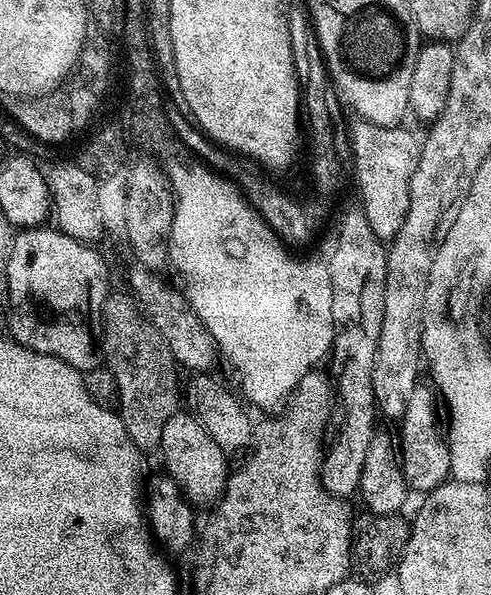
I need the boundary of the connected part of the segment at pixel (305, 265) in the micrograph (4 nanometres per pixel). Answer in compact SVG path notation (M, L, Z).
M178 167L176 186L178 196L174 200L174 217L170 223L168 256L170 252L170 264L182 279L181 291L186 293L192 310L212 334L217 355L221 359L223 356L238 371L241 395L251 405L270 408L291 395L290 364L302 374L318 366L322 359L323 363L331 351L329 267L323 261L321 264L318 260L301 260L293 256L290 253L293 251L266 225L238 184L211 167Z

